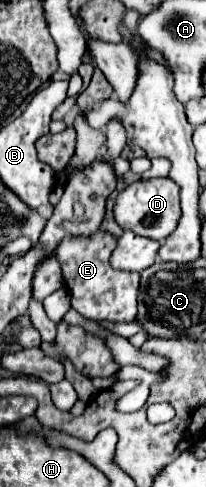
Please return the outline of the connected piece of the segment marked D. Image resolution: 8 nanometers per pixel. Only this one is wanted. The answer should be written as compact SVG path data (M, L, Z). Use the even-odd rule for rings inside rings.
M151 178L137 180L129 184L123 192L119 192L115 200L115 220L123 230L131 230L139 236L153 238L163 242L179 224L181 206L179 206L179 186L171 178Z

